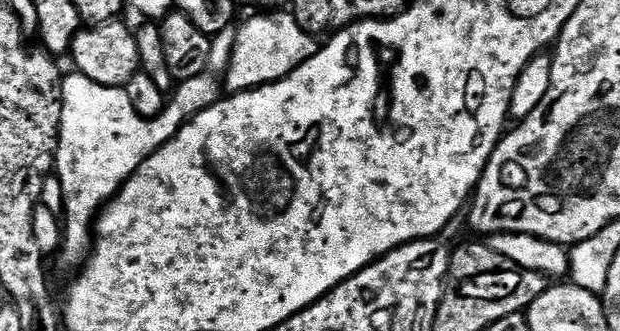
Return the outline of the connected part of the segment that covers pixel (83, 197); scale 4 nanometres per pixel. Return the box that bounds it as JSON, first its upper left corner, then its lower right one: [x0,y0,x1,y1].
[55,25,237,269]

